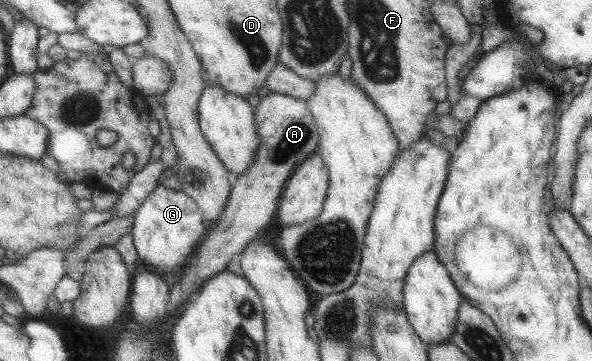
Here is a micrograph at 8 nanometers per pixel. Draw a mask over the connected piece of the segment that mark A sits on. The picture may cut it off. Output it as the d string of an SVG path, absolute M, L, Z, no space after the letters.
M270 93L263 99L255 100L254 105L256 129L259 131L260 136L260 150L256 161L253 162L247 172L233 179L231 196L228 204L225 205L224 212L221 213L220 220L209 230L209 235L205 237L201 249L198 250L196 256L192 258L192 261L183 272L181 281L183 293L180 297L171 299L170 318L173 310L179 308L179 305L185 304L195 290L202 290L207 280L213 278L217 273L225 271L229 261L233 257L239 258L245 247L264 232L268 224L271 224L276 210L278 210L284 186L288 183L290 176L295 173L297 166L302 164L305 158L309 158L310 154L318 152L318 129L313 116L309 112L306 100L285 96L285 94Z

